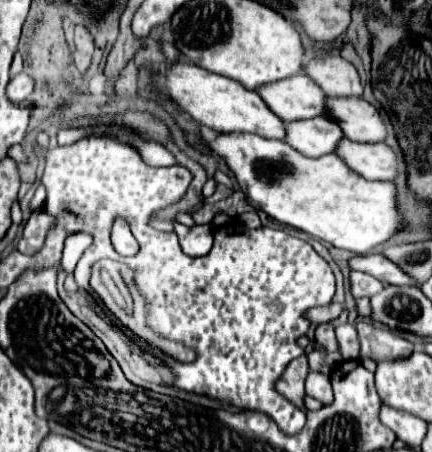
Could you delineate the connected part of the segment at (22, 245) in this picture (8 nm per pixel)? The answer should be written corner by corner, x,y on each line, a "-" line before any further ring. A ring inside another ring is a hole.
43,208
35,210
23,230
23,236
19,240
17,250
21,254
29,254
29,256
37,254
43,248
43,242
45,242
49,230
53,228
53,222
55,222
55,218
49,216

